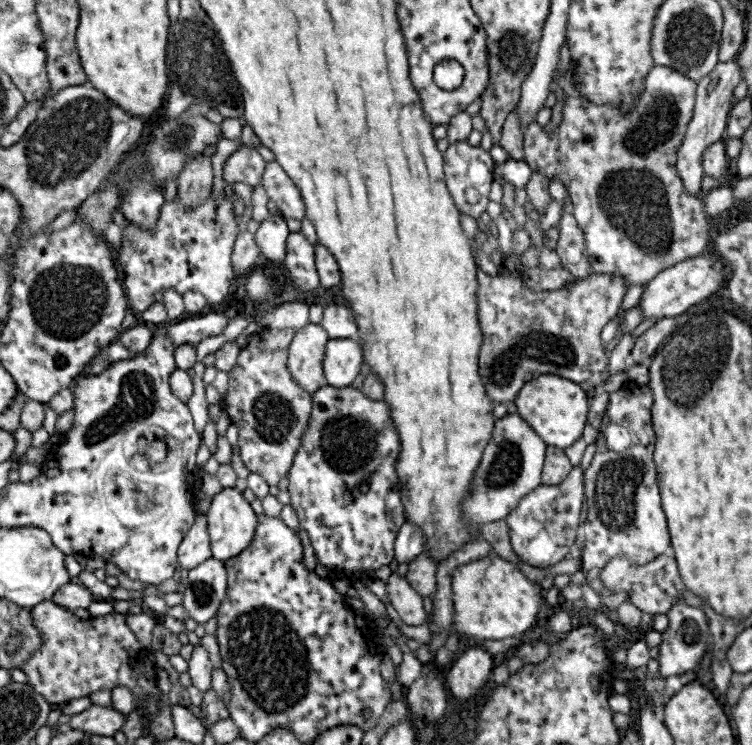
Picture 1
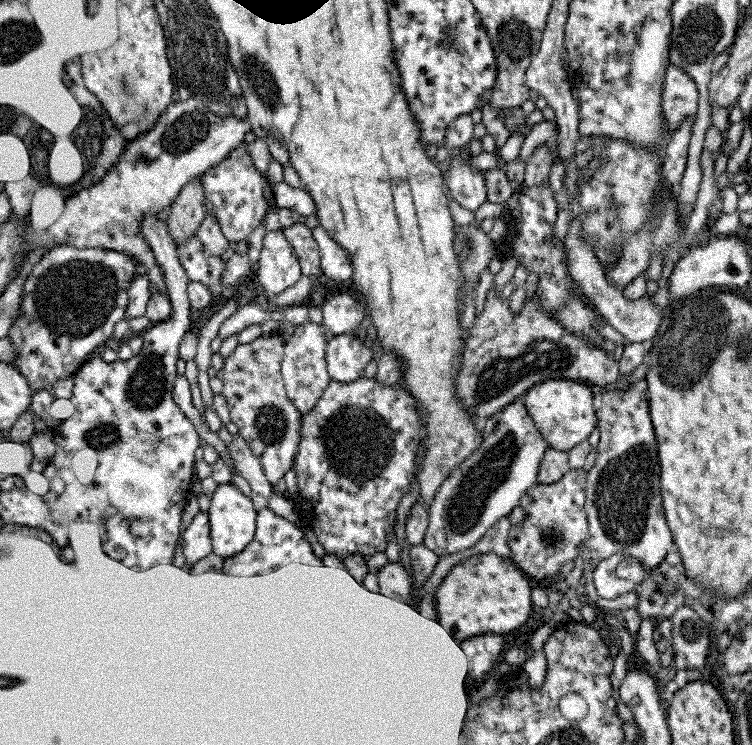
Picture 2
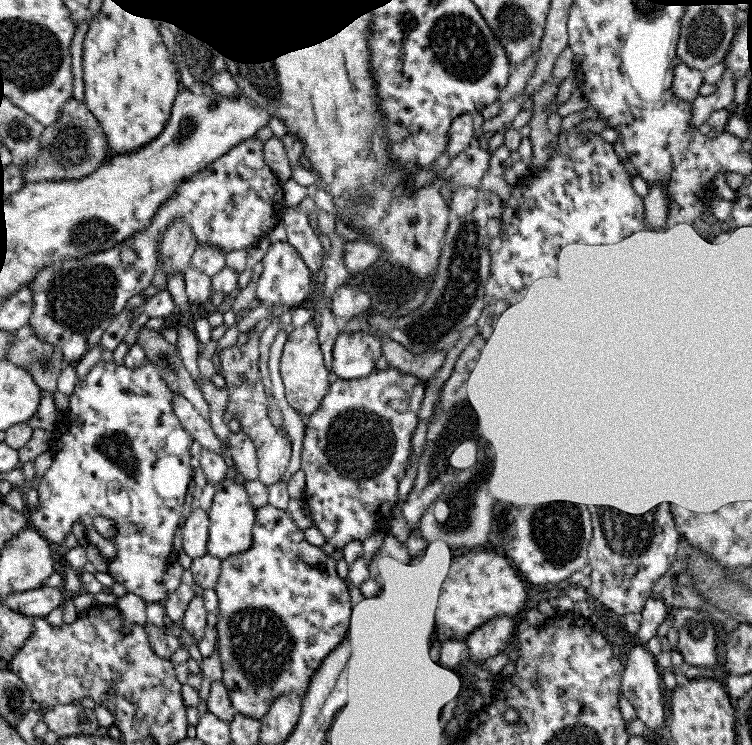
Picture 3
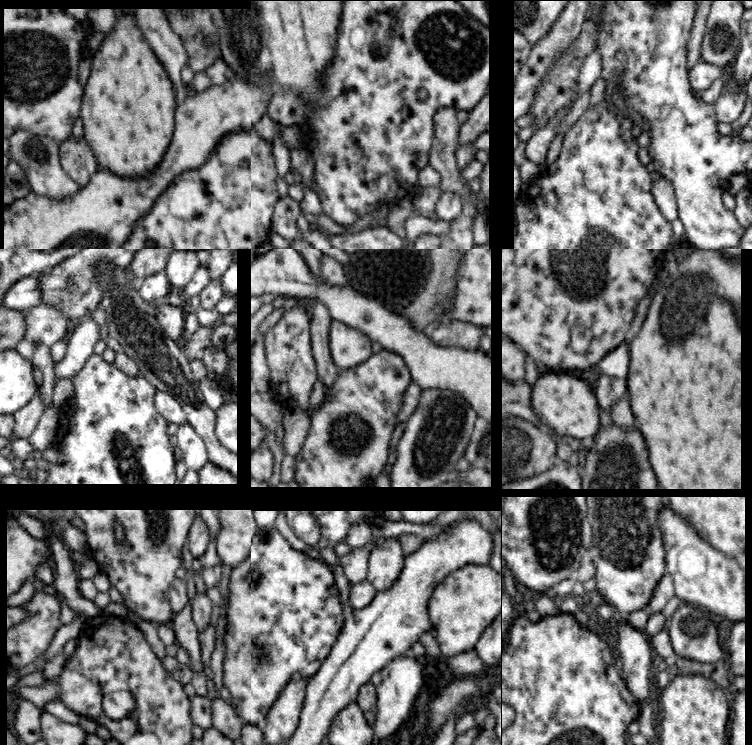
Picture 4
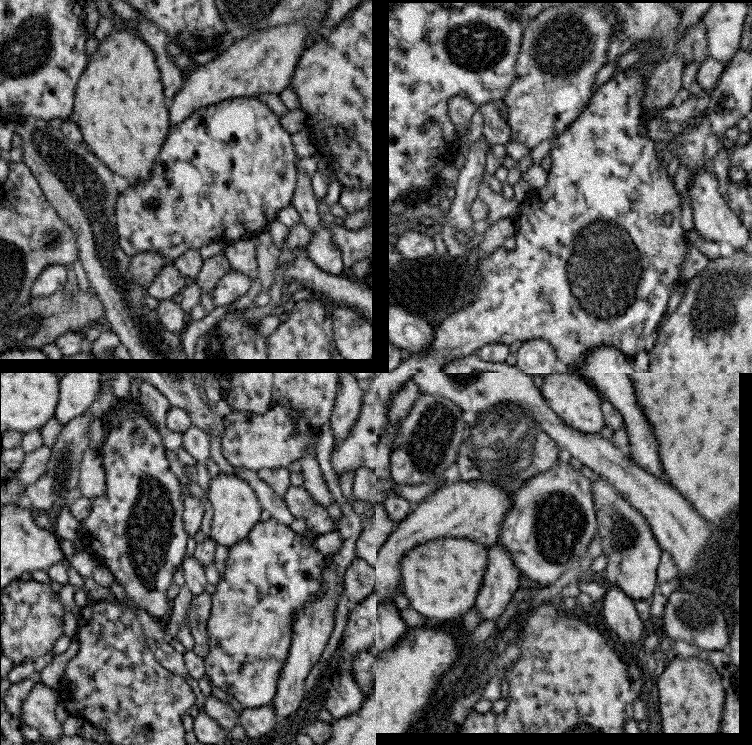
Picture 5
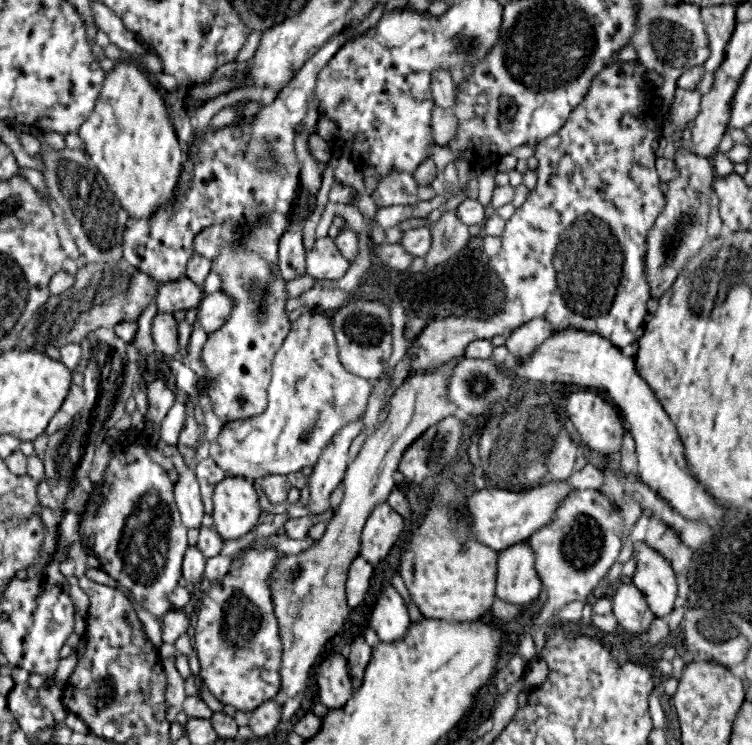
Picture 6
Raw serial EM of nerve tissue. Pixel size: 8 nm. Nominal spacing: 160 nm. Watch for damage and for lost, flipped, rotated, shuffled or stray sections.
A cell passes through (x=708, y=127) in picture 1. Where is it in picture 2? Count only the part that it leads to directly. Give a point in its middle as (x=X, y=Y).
(x=751, y=37)

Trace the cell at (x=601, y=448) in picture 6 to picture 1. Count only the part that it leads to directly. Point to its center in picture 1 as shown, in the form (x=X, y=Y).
(x=555, y=408)

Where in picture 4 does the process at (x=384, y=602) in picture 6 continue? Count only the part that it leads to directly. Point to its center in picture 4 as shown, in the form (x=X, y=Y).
(x=402, y=680)

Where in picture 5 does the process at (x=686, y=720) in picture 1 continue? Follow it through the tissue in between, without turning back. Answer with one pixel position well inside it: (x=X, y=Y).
(x=690, y=694)

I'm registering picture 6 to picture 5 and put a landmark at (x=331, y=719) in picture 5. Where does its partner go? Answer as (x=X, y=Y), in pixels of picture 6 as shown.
(x=330, y=720)

